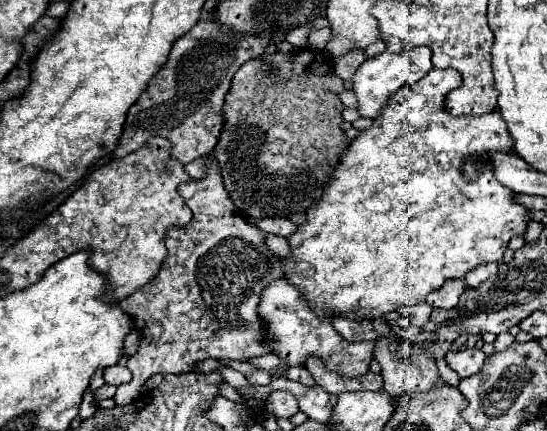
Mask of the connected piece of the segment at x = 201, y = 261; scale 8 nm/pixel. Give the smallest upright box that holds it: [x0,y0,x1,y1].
[115,154,283,406]

